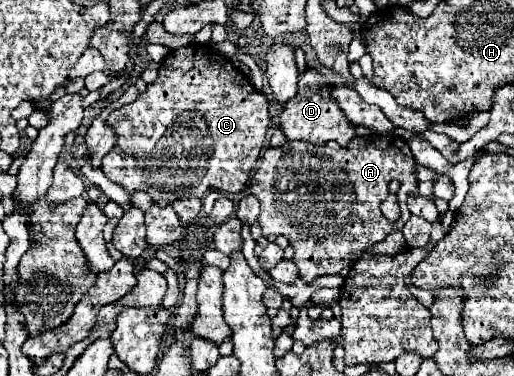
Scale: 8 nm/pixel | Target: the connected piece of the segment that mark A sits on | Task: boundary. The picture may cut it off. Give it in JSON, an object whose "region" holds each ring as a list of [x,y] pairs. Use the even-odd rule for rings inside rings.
{"region":[[[393,133],[355,137],[347,149],[337,145],[335,141],[323,145],[311,145],[307,141],[287,141],[281,147],[267,147],[261,159],[261,167],[251,173],[249,193],[255,195],[261,203],[257,223],[263,229],[263,237],[287,237],[295,251],[293,263],[299,269],[299,279],[303,279],[305,283],[313,283],[317,277],[341,273],[345,267],[351,267],[359,257],[363,257],[363,253],[369,253],[369,249],[375,243],[383,241],[389,233],[403,229],[403,225],[411,217],[407,209],[407,197],[417,193],[415,159],[407,141]],[[391,181],[399,181],[397,197],[401,217],[395,223],[389,223],[379,209],[389,195]]]}

